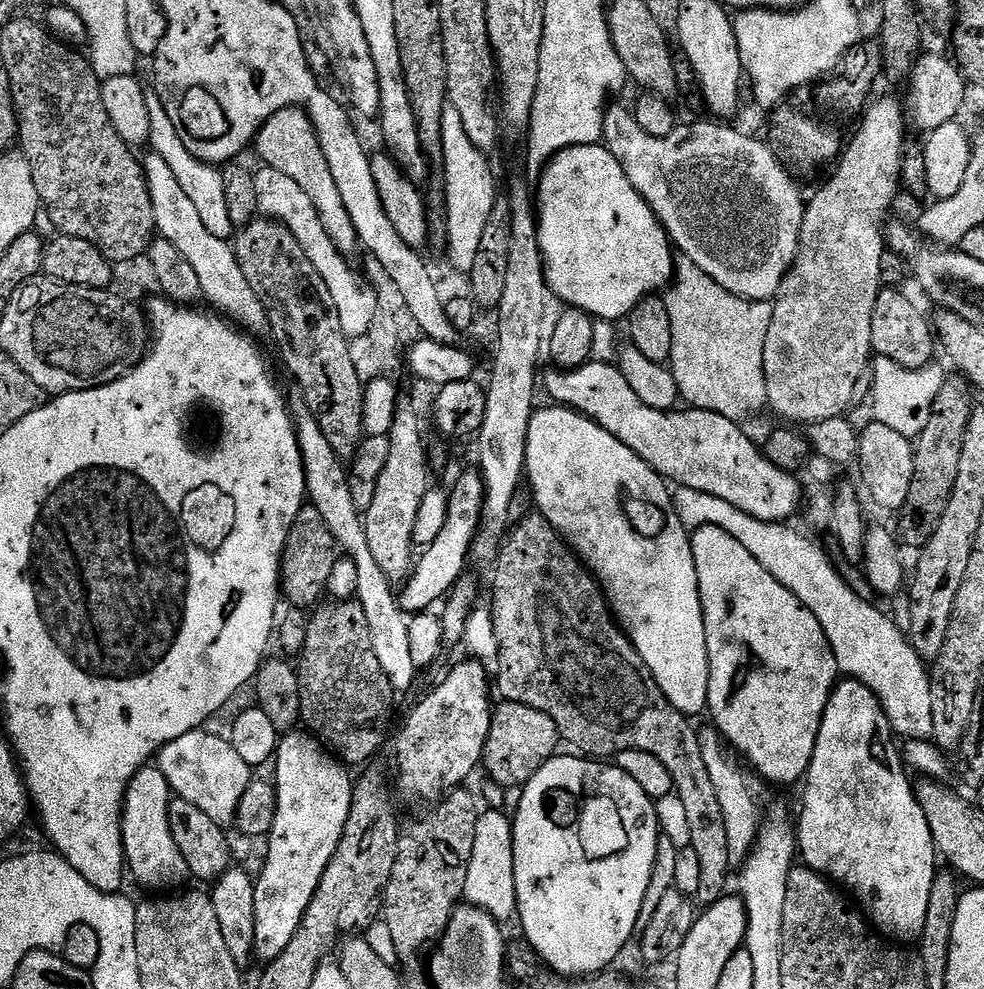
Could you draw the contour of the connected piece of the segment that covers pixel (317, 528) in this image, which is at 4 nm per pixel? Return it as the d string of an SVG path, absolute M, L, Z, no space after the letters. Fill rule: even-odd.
M311 506L301 508L298 518L294 518L294 526L290 526L290 534L286 538L286 546L280 559L280 587L283 599L288 599L287 603L294 608L315 609L328 591L330 574L337 559L338 545L322 514L318 514L318 510Z

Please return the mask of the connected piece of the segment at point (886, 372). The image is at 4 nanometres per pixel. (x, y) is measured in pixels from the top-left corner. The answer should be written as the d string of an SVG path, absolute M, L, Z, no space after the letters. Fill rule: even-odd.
M876 356L870 364L872 412L876 415L873 416L875 423L890 426L890 430L909 438L920 436L926 430L926 422L930 422L936 395L946 379L946 372L936 367L907 368L898 366L898 362L885 356Z

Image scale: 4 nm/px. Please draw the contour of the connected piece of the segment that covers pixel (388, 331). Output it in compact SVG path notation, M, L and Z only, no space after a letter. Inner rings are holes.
M367 255L364 258L364 270L376 290L376 302L372 304L367 330L360 336L353 337L348 343L348 353L354 365L354 370L360 381L368 385L376 379L389 377L398 366L402 358L400 342L406 348L421 339L422 333L415 319L407 309L399 287L392 281L382 262L378 258Z

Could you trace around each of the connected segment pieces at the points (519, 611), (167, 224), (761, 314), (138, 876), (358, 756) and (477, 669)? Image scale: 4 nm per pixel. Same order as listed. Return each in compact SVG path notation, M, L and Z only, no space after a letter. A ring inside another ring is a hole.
M528 514L517 524L520 525L516 529L513 527L499 545L496 577L492 580L490 607L500 647L496 663L500 698L550 714L560 736L585 757L615 758L622 750L631 748L654 754L654 758L666 766L675 795L680 797L682 810L686 810L688 843L701 860L695 899L704 906L718 902L726 895L728 871L733 871L734 866L730 862L726 818L722 818L718 793L714 791L714 782L710 782L706 762L702 762L702 746L696 737L697 729L692 728L693 721L670 706L666 694L662 694L658 682L654 682L654 674L650 674L627 633L616 623L596 577L584 567L545 516Z
M149 151L147 155L148 157L143 157L142 163L144 177L150 190L150 202L154 206L154 222L159 239L172 243L186 257L186 262L190 262L190 267L198 274L204 300L212 303L211 307L219 315L232 321L247 333L267 333L268 315L258 294L254 294L254 286L246 282L242 266L238 266L235 247L227 240L214 238L214 234L206 230L202 217L194 207L194 202L190 202L186 190L182 190L178 178L174 178L174 174L162 157L153 151Z
M679 259L674 266L673 284L665 291L664 305L669 311L673 345L668 367L678 384L681 399L691 407L708 409L736 423L765 411L768 402L764 368L766 335L773 320L769 301L746 300L730 294L692 262Z
M159 766L140 768L138 774L128 783L128 793L124 795L122 834L126 868L131 879L133 876L142 887L153 888L156 891L153 893L156 894L179 889L179 884L190 876L186 858L182 858L182 850L178 850L178 842L174 842L174 834L170 834L168 808L173 799L173 790Z
M359 600L324 602L311 613L298 675L303 727L345 765L372 762L367 760L374 759L384 744L394 689L378 663L378 654L374 654L366 610L362 610Z
M464 658L464 661L429 694L425 700L420 700L416 704L416 709L409 714L404 720L404 729L396 736L396 780L394 776L394 788L404 800L409 800L412 804L424 804L427 800L432 800L431 802L439 801L441 798L448 795L449 792L459 789L460 784L468 775L471 774L475 768L479 769L481 767L482 761L484 759L484 747L486 746L486 738L490 734L490 726L492 725L492 714L494 711L494 700L488 697L488 672L489 669L485 665L481 664L479 660L475 658Z

